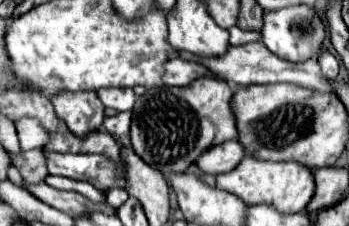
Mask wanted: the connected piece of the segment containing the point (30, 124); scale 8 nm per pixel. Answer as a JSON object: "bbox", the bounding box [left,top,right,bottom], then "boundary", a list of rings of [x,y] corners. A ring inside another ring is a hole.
{"bbox":[16,117,48,149],"boundary":[[[22,117],[16,121],[16,131],[20,137],[20,147],[22,149],[36,149],[48,143],[48,131],[38,123],[38,119],[32,117]]]}

